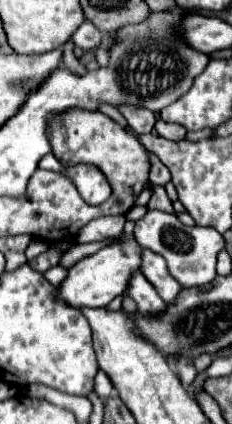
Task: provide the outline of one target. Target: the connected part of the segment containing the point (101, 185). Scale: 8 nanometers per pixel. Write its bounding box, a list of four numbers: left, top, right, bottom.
[38,154,110,204]

